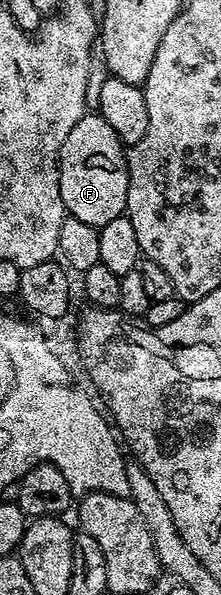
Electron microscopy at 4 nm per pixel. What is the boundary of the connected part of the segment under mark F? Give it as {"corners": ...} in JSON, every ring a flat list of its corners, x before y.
{"corners":[[86,113,70,129,66,141,60,146,60,192,65,212,78,221,86,221,86,225,94,228,105,227,110,221,125,214,128,205,128,160,125,148,120,142,118,133,110,129,110,121,106,121,98,113]]}

